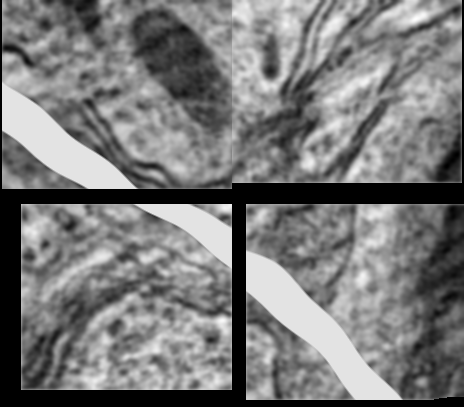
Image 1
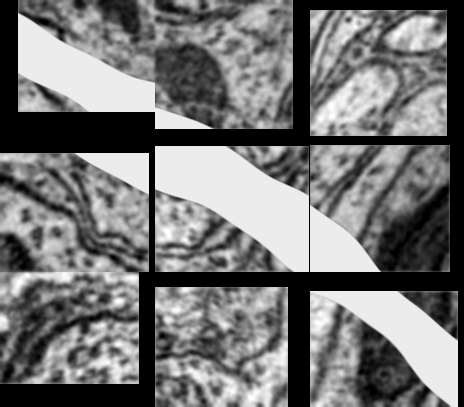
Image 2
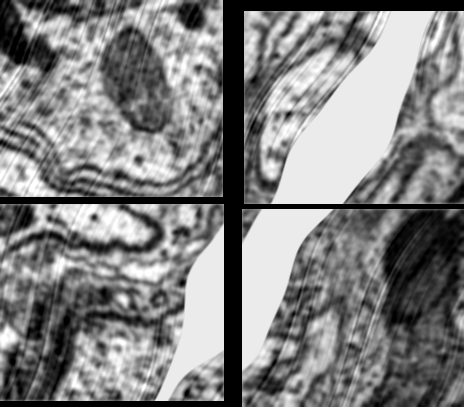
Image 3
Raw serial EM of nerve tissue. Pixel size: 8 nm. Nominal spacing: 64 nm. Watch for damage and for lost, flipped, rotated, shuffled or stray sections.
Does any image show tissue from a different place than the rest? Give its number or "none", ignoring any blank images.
none

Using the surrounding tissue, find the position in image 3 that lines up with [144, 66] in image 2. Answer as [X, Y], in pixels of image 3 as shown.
[54, 94]

